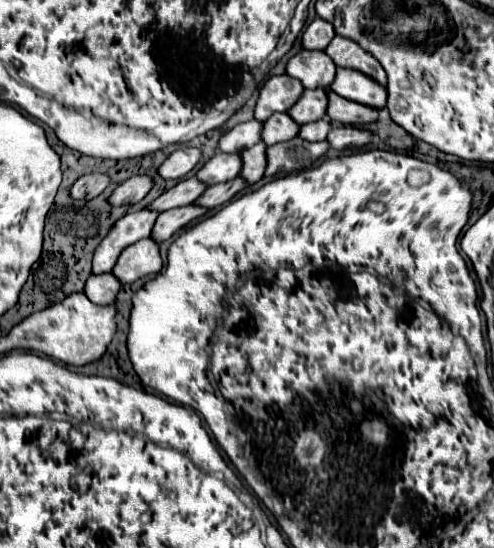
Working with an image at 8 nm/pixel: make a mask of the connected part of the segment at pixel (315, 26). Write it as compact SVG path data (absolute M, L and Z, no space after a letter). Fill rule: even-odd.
M316 17L304 31L302 45L304 49L326 49L326 45L330 45L334 37L336 37L334 27L328 21L322 21L320 17Z

